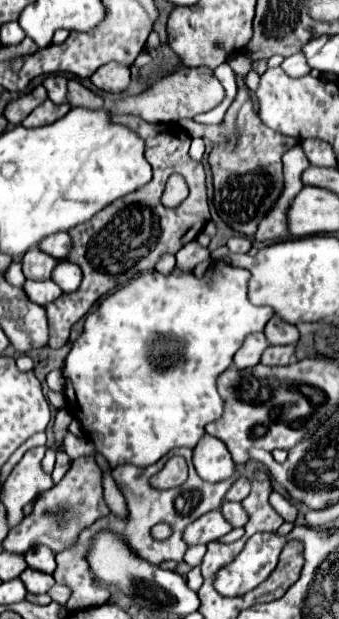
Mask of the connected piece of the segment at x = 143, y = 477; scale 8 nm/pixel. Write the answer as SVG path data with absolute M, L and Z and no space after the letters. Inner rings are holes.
M179 448L179 450L173 450L171 454L179 454L187 460L189 464L189 478L185 484L177 486L177 488L171 488L171 490L159 490L159 488L153 488L149 484L149 478L161 470L165 458L161 458L157 464L153 466L147 466L147 468L141 468L141 466L133 466L133 464L123 464L123 466L117 466L113 468L113 478L121 490L121 494L125 496L125 502L127 502L127 516L117 516L117 514L107 514L103 518L99 518L95 524L107 524L111 522L113 526L121 528L119 532L125 532L125 540L129 542L129 546L139 552L141 556L145 556L149 562L153 564L161 564L163 560L175 560L175 562L181 562L189 544L183 540L183 530L195 522L197 518L201 518L203 514L211 512L211 510L217 510L227 494L227 490L231 488L233 480L225 480L225 482L217 482L217 484L209 484L205 480L201 480L191 464L191 452L189 448ZM159 522L167 522L173 526L173 536L165 542L159 542L159 540L153 540L151 538L151 526L153 524L159 524Z

